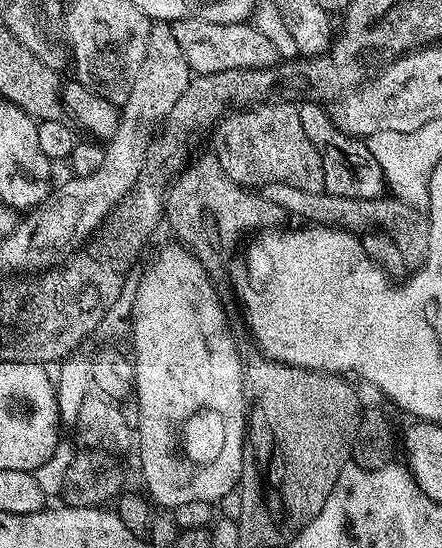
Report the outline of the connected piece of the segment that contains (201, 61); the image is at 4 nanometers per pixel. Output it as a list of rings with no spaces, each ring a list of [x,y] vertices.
[[[184,18],[174,23],[173,29],[184,58],[196,75],[226,70],[263,70],[266,66],[276,65],[281,58],[268,37],[247,22],[221,24],[203,18]]]

